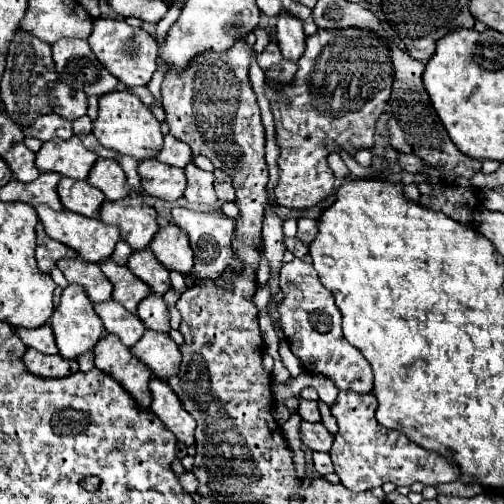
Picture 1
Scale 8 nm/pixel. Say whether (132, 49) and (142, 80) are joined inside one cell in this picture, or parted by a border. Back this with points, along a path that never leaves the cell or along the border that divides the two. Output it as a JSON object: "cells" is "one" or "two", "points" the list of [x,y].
{"cells":"one","points":[[135,80]]}

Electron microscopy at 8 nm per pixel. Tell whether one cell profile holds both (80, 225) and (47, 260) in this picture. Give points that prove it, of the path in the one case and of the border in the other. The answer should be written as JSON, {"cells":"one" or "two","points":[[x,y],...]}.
{"cells":"two","points":[[39,221],[43,224],[44,230],[50,238],[66,244],[66,246],[75,250],[78,256]]}

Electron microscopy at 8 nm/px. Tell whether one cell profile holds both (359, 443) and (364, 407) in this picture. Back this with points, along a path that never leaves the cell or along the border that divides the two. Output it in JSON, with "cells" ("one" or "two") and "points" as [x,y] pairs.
{"cells":"one","points":[[359,425]]}

